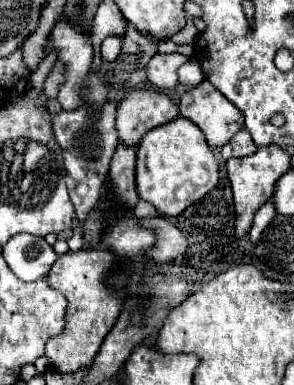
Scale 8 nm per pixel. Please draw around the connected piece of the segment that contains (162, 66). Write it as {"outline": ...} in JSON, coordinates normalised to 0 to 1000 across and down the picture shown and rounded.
{"outline":[[[527,140],[500,166],[500,213],[541,234],[602,223],[602,177],[636,156],[622,140]]]}

